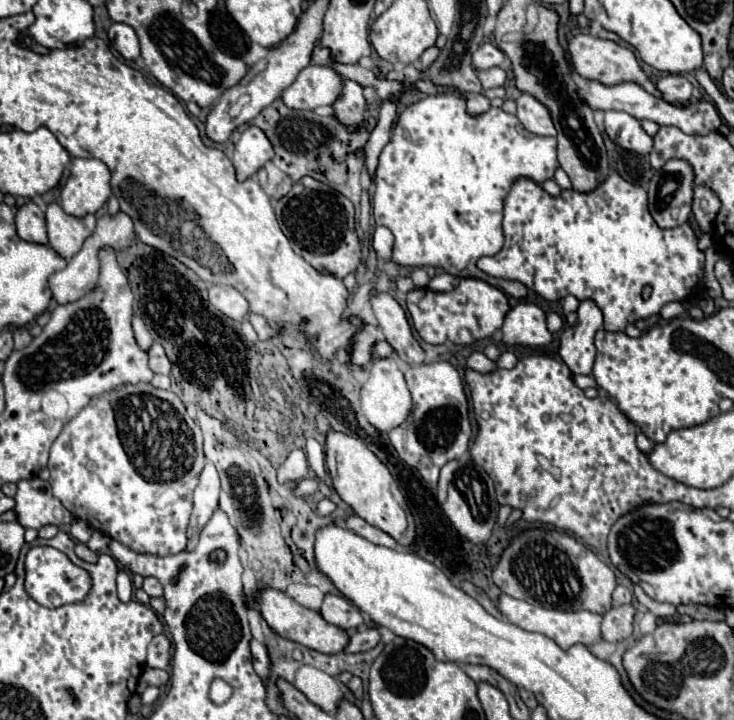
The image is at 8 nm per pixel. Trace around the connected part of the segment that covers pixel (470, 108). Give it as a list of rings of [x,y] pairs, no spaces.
[[[471,95],[471,97],[467,99],[467,113],[469,113],[471,117],[477,117],[477,115],[481,115],[481,113],[487,113],[489,109],[491,109],[489,99],[485,99],[485,97],[481,97],[481,95]]]

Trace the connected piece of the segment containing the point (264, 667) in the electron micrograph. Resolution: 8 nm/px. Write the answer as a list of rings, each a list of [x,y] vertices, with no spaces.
[[[251,641],[251,651],[253,651],[253,667],[255,673],[267,683],[269,681],[269,659],[267,659],[267,649],[259,641]]]

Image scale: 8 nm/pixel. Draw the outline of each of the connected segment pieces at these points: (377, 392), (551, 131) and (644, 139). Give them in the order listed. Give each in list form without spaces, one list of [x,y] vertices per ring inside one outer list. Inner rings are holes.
[[[381,357],[371,363],[369,379],[361,389],[361,405],[369,423],[375,425],[379,431],[391,431],[395,425],[401,425],[407,419],[407,413],[411,413],[411,393],[393,357]]]
[[[527,93],[517,99],[517,119],[533,135],[555,135],[555,127],[551,115],[547,113],[547,107],[543,107],[539,101],[535,101],[535,97]]]
[[[607,111],[605,113],[605,131],[611,139],[615,139],[623,149],[635,151],[639,155],[647,155],[653,149],[653,137],[645,133],[641,123],[623,111]]]

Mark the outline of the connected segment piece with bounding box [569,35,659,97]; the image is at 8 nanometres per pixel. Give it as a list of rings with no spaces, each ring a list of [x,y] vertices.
[[[577,35],[569,41],[569,51],[571,51],[571,61],[575,65],[575,71],[585,77],[585,79],[595,79],[603,85],[617,85],[617,83],[625,83],[625,81],[633,81],[639,83],[645,91],[653,93],[659,97],[659,91],[655,89],[655,85],[649,81],[649,77],[643,73],[643,69],[639,67],[639,61],[635,57],[635,53],[627,47],[617,45],[615,41],[607,41],[607,39],[599,39],[593,35]]]

